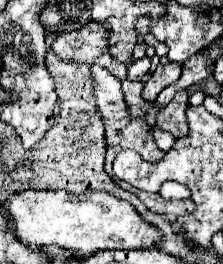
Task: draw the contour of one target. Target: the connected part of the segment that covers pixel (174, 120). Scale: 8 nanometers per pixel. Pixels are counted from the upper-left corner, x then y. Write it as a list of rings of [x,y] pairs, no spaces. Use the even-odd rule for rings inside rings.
[[[181,90],[175,94],[175,98],[167,104],[167,108],[159,110],[157,114],[157,128],[171,132],[177,136],[187,136],[187,116],[185,110],[189,106],[189,92]]]

